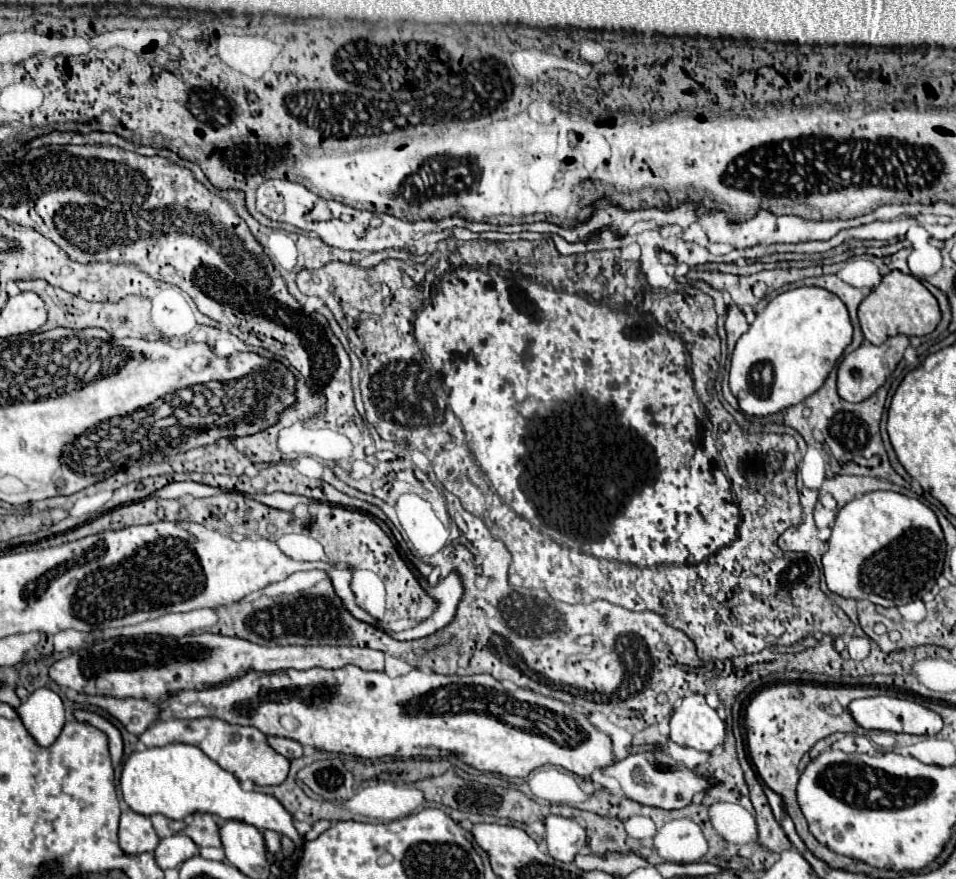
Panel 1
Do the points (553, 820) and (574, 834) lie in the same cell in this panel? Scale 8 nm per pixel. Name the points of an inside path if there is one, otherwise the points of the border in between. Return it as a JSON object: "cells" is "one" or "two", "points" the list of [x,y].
{"cells":"one","points":[[564,828]]}

